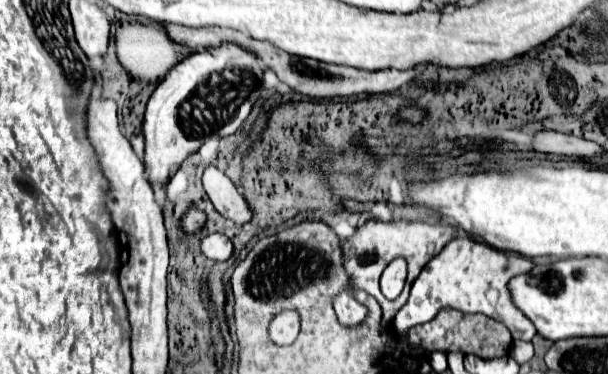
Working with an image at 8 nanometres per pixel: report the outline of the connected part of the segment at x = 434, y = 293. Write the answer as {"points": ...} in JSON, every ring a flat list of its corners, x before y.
{"points":[[472,237,452,239,432,261,422,269,420,277,414,281,410,291,410,301,398,311,392,321,397,335,407,336,410,327,430,321,438,315,440,309,456,309,462,313,482,313,506,325,512,333,512,339,532,339,536,335,534,325,512,305,508,295,508,281,532,267,530,259,524,259,518,253,498,251,486,243,480,243]]}

